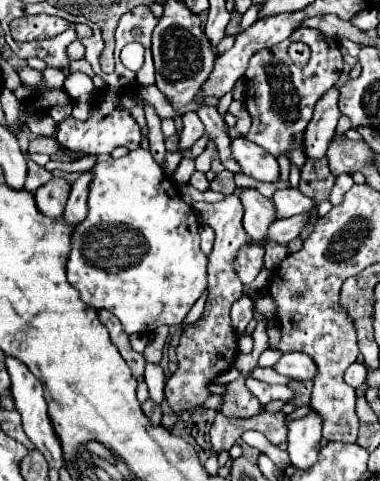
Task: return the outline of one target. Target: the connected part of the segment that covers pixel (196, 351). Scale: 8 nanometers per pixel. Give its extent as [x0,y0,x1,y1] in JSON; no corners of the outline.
[165,192,247,414]

